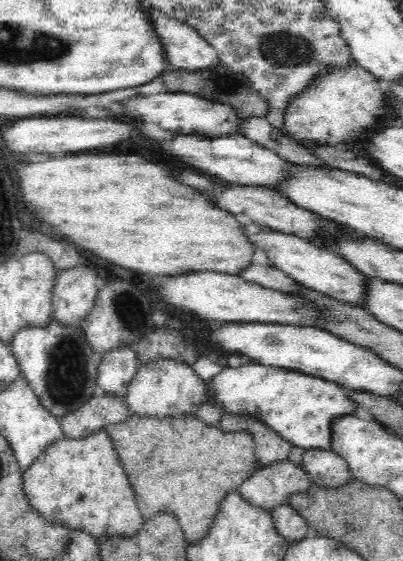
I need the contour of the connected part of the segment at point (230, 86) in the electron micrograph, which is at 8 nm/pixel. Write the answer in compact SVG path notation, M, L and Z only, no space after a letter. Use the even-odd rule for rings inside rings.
M167 66L164 67L164 70L161 70L161 80L163 82L164 90L169 92L185 92L189 94L197 95L199 98L208 99L214 103L223 103L223 105L229 105L233 109L237 110L237 114L241 115L241 119L249 119L252 117L265 117L267 113L267 103L265 103L265 98L261 96L259 90L255 90L249 82L243 80L241 86L236 81L237 75L234 75L233 78L230 75L224 74L223 77L216 76L216 70L220 69L217 66L213 68L205 68L205 70L182 70L175 69L169 70Z

